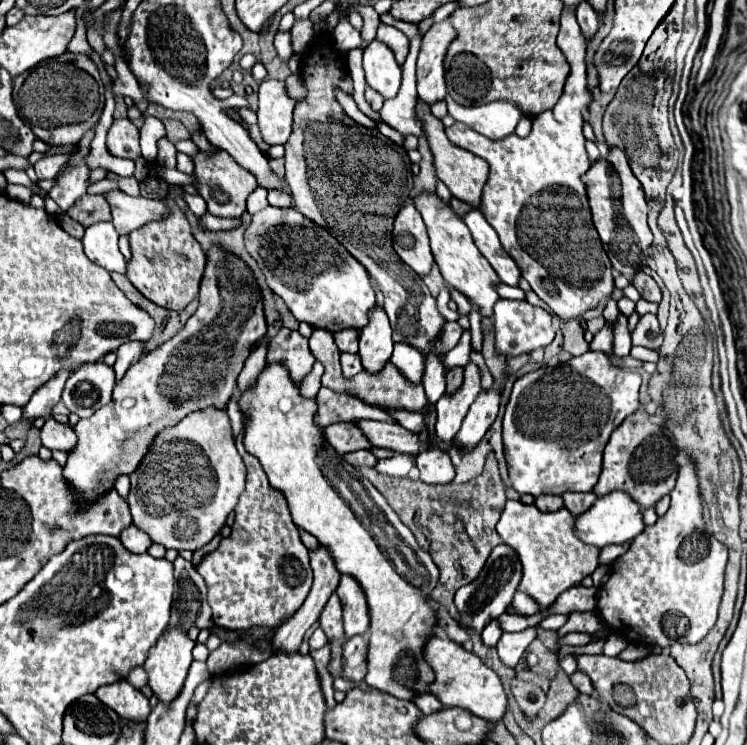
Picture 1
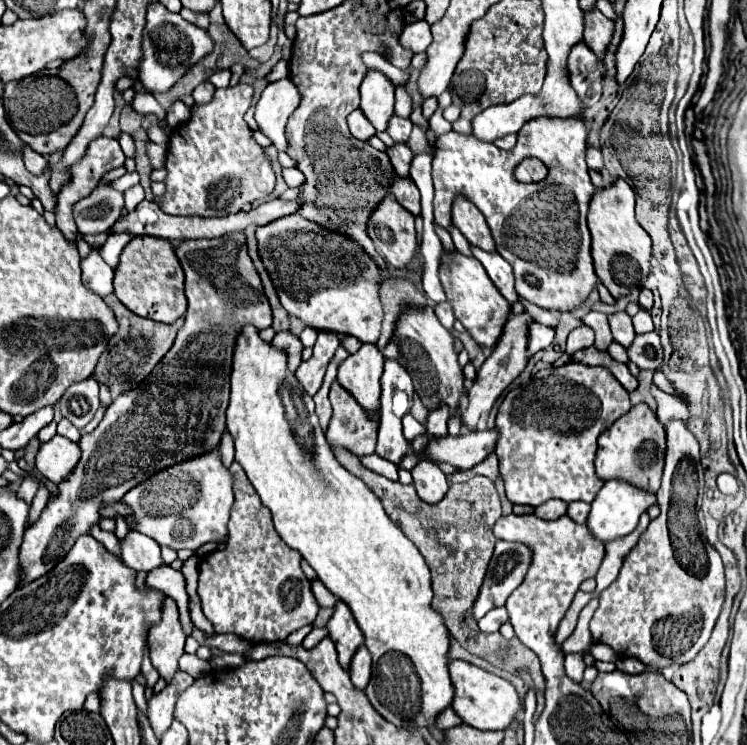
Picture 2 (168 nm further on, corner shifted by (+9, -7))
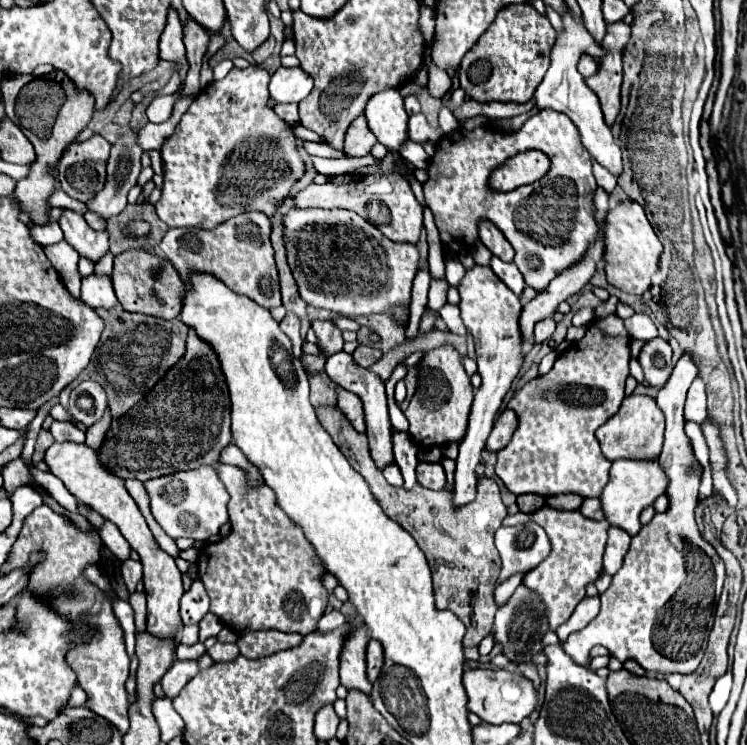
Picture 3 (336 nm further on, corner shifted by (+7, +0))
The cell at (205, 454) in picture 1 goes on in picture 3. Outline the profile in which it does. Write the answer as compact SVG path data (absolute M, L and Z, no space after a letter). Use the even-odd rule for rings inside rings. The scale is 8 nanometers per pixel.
M214 466L154 478L144 482L144 486L152 500L152 514L170 538L184 536L192 540L208 540L218 534L222 524L228 522L230 494L226 492L222 480L218 480Z

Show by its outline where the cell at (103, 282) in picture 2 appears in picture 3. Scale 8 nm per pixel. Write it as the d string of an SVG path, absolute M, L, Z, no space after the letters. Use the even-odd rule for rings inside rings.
M88 276L82 280L82 302L92 308L112 310L118 300L108 276Z

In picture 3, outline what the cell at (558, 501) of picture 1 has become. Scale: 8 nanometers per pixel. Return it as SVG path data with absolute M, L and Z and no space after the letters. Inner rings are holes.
M562 494L562 496L550 496L546 500L548 506L556 508L556 510L578 510L580 504L582 504L582 496L576 496L576 494Z

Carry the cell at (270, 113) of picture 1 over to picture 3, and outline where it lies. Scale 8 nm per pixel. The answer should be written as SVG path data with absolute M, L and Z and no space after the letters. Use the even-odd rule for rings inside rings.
M280 66L270 80L270 96L276 102L300 102L312 90L312 78L302 68Z

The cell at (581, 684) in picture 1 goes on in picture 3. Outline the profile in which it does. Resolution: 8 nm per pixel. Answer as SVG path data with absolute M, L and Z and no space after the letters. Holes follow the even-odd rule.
M686 352L686 354L682 354L682 356L680 356L680 360L678 360L678 362L676 362L676 366L674 366L674 372L672 372L672 376L670 376L670 380L668 380L668 384L666 384L666 388L662 388L662 390L660 390L660 392L658 392L658 396L656 396L656 402L658 402L658 406L660 406L660 410L662 410L662 412L664 412L664 416L666 416L666 432L664 432L664 448L662 448L662 454L660 454L660 464L662 464L662 468L664 468L664 472L666 472L666 474L668 474L668 478L670 478L670 486L668 486L668 492L666 492L666 494L668 494L668 498L670 498L670 508L668 508L668 512L664 512L664 514L656 514L656 516L654 516L654 518L652 518L652 522L650 522L650 524L646 524L646 526L642 526L642 530L640 530L640 532L638 532L638 536L634 536L634 538L632 538L632 544L630 544L630 550L628 550L628 552L626 552L626 556L624 556L624 566L622 566L622 568L620 568L620 570L618 570L618 572L616 572L616 574L614 574L614 578L612 578L612 582L610 582L610 586L608 586L608 590L606 590L606 592L604 592L604 594L600 594L600 600L602 600L602 608L600 608L600 614L598 614L598 616L596 616L596 618L594 618L594 620L592 620L592 622L590 622L590 624L588 624L588 626L586 626L586 628L584 628L584 630L582 630L582 632L576 632L576 634L574 634L574 636L570 636L570 638L568 638L568 640L566 640L566 644L564 644L564 650L566 650L566 654L568 654L568 656L570 656L570 658L572 658L572 660L578 660L578 664L582 664L582 666L586 666L586 660L588 660L588 652L590 652L590 648L592 648L592 646L598 646L598 644L600 644L600 646L604 646L604 648L608 648L608 650L610 650L610 656L614 656L614 658L618 658L618 660L620 660L620 662L626 662L626 660L636 660L636 662L638 662L638 664L640 664L640 666L642 666L642 668L644 668L644 670L648 670L648 672L662 672L662 674L672 674L672 672L676 672L676 674L692 674L692 672L694 672L694 670L696 670L696 668L698 668L698 664L700 664L700 660L702 660L702 656L704 656L704 650L706 650L706 636L708 636L708 634L710 634L710 628L712 628L712 624L714 624L714 608L716 608L716 602L718 602L718 596L720 596L720 592L722 592L722 584L724 584L724 564L722 564L722 560L720 560L720 556L718 556L718 554L716 554L716 550L714 550L714 548L712 548L712 546L710 546L710 544L708 544L708 542L706 542L706 540L702 540L702 536L700 536L700 532L698 532L698 528L696 528L696 522L694 522L694 508L696 508L696 504L698 504L698 484L700 484L700 478L694 478L694 476L690 476L690 466L694 466L694 464L698 464L698 460L696 460L696 456L694 456L694 450L692 450L692 446L690 446L690 440L688 440L688 436L686 436L686 434L684 434L684 412L682 412L682 410L684 410L684 402L686 402L686 392L688 392L688 388L690 388L690 384L692 384L692 380L694 380L694 378L696 378L696 376L698 376L698 368L696 368L696 364L694 364L694 362L692 362L692 356L690 356L690 354L688 354L688 352ZM682 584L684 584L684 608L682 608L682 610L688 610L688 608L692 608L692 606L698 606L698 610L700 610L700 612L688 612L688 614L686 614L686 612L664 612L664 606L666 606L666 604L668 604L668 602L670 602L670 598L672 598L672 596L674 596L674 594L676 594L676 592L678 592L678 588L680 588L680 586L682 586ZM660 610L662 610L662 612L664 612L664 614L662 614L662 618L660 618L660 620L656 620L656 618L658 618L658 612L660 612Z

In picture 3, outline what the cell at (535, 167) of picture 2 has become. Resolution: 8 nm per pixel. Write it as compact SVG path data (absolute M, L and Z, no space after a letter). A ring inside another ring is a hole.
M538 150L522 152L506 160L502 166L492 170L490 174L490 190L494 192L510 192L518 186L530 184L542 178L550 168L550 160L546 154Z

